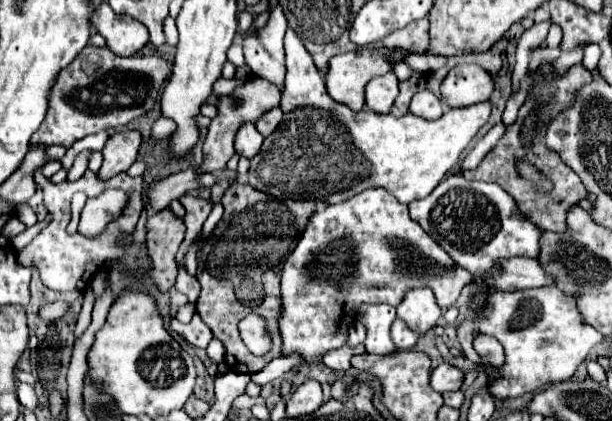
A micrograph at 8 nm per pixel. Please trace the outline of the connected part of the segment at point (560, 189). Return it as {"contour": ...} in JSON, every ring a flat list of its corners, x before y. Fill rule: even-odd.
{"contour":[[547,62,547,64,541,64,537,70,533,70,531,78,533,78,533,84,529,88,529,96,527,96,525,104,519,108,519,116,517,116,515,124,511,128,507,128,503,138,483,158,483,162,475,170,465,170,463,176,467,180,497,182,503,190,511,192,519,210,533,224,537,224,541,230,551,230,551,232,563,234,567,230,567,222,565,222,567,208,577,206,583,198,589,198,589,196,587,196,587,190,583,188,583,182,579,180,579,176,575,172,571,172,571,168,567,168,567,164,563,164,563,160,559,160,559,156,555,156,555,152,551,152,547,148,545,128,547,128,547,120,551,120,551,116,557,116,559,112,567,110,575,102,575,92,583,84,591,84,593,74,581,64,571,66,565,74,557,74,553,68,553,62],[519,158,525,158,531,166,535,166,543,174,543,178,551,180,553,190,539,192,539,190,535,190,535,184,531,180,519,176,519,170,515,168,515,162]]}

